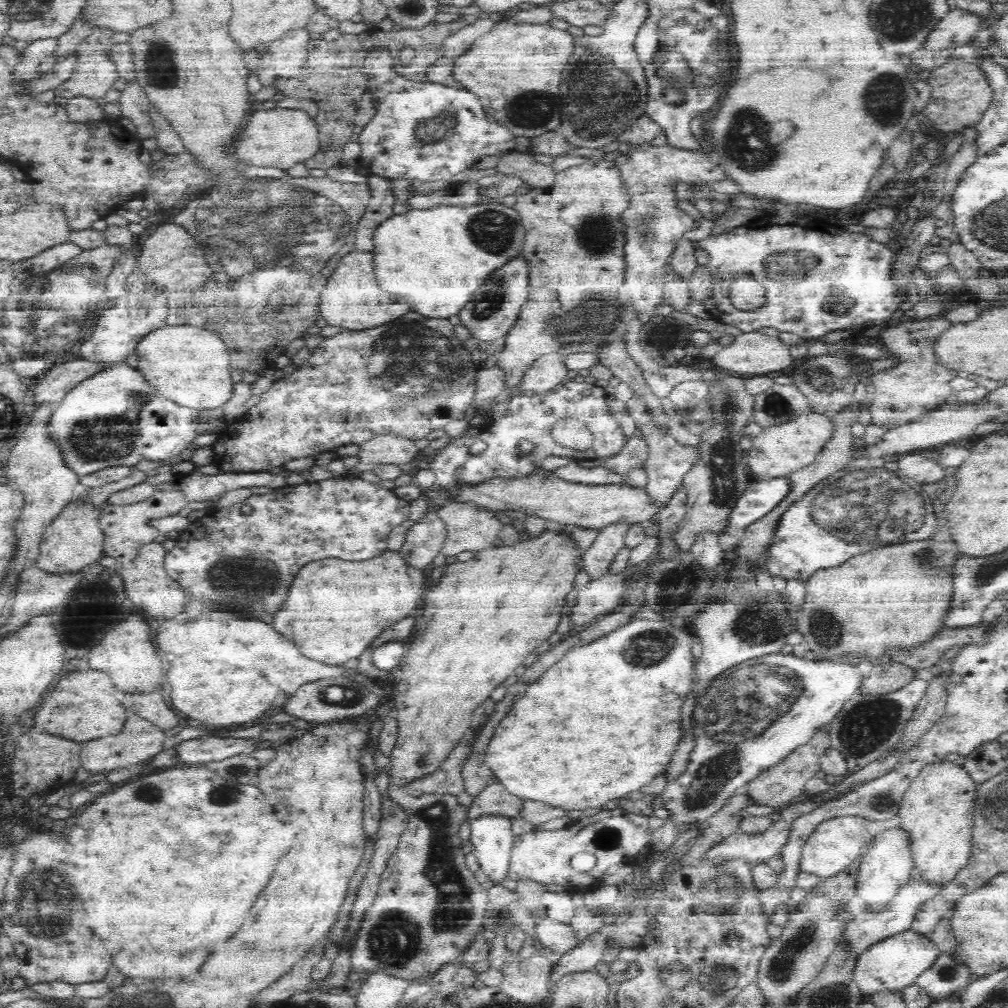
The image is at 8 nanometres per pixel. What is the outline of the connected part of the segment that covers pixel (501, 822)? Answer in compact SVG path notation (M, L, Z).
M485 813L467 822L476 862L489 877L490 883L506 878L505 870L515 837L512 832L512 817L503 813Z

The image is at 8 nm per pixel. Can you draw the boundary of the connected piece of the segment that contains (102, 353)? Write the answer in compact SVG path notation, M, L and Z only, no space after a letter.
M105 305L102 310L104 312L100 313L92 336L86 342L82 342L79 349L80 356L92 363L109 365L126 360L127 356L135 352L140 336L167 323L168 310L166 308L148 308L148 310L140 308L140 310L136 310L136 314L132 314L130 310L124 310L124 308L108 308Z

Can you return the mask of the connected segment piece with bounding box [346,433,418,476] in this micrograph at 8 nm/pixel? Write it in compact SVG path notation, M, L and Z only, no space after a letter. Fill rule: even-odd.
M378 433L358 444L359 462L347 469L347 476L371 475L375 465L405 464L418 459L418 449L412 440L394 433Z

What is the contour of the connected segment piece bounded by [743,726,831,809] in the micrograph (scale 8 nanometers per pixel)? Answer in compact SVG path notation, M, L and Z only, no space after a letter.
M827 726L815 728L814 736L806 742L794 748L788 756L779 760L775 765L766 767L760 771L751 781L748 781L744 791L753 798L755 803L762 803L766 806L778 808L790 804L792 798L805 793L804 783L814 777L818 770L821 770L820 756L826 754L831 749L830 734Z

